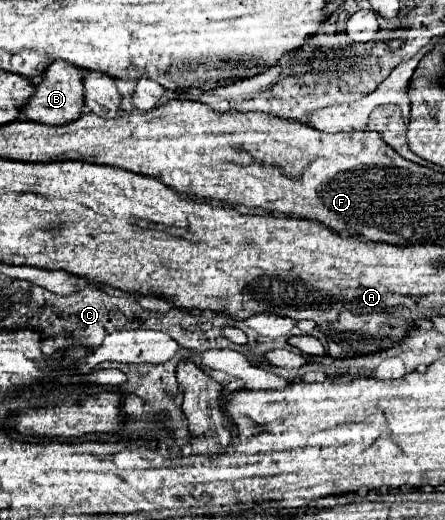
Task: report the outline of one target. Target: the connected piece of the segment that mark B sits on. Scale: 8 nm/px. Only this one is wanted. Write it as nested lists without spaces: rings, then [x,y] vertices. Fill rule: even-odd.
[[[56,60],[42,72],[42,80],[34,84],[34,94],[22,106],[22,116],[26,120],[34,120],[42,124],[66,124],[78,118],[78,114],[82,114],[82,106],[84,106],[82,70],[64,60]]]

